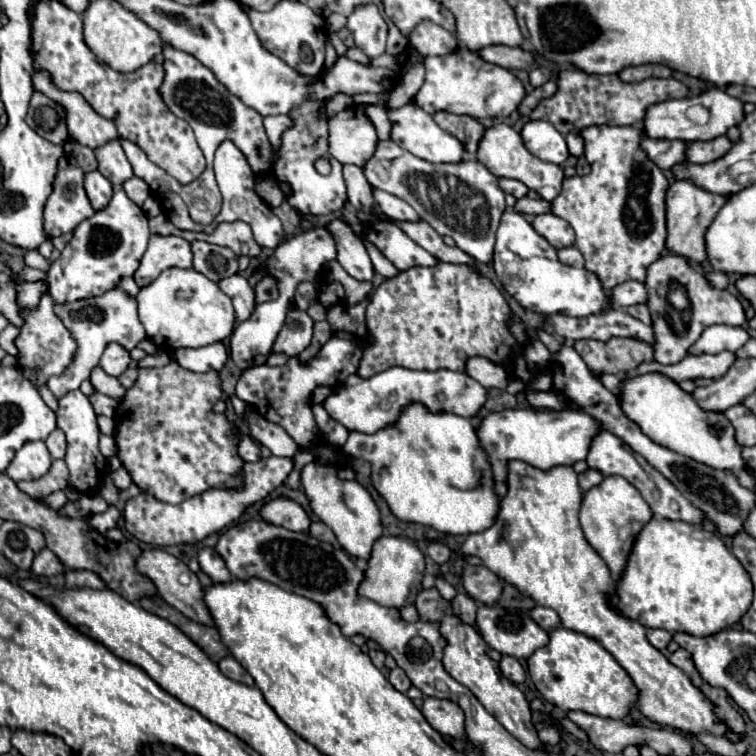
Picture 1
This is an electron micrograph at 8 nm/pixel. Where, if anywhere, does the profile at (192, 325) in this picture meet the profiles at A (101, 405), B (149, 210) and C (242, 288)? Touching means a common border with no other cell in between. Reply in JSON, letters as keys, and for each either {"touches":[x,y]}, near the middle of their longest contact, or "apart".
{"A":"apart","B":"apart","C":{"touches":[230,299]}}

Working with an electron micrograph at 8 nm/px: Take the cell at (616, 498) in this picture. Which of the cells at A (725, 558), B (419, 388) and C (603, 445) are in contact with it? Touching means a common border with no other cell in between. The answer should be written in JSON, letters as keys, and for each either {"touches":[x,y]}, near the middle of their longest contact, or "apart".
{"A":{"touches":[632,546]},"B":"apart","C":{"touches":[634,487]}}

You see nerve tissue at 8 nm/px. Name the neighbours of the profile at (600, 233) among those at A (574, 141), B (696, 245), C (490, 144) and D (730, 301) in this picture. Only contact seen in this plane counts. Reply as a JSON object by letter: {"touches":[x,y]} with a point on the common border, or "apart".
{"A":{"touches":[583,142]},"B":{"touches":[665,218]},"C":{"touches":[559,190]},"D":{"touches":[650,265]}}

